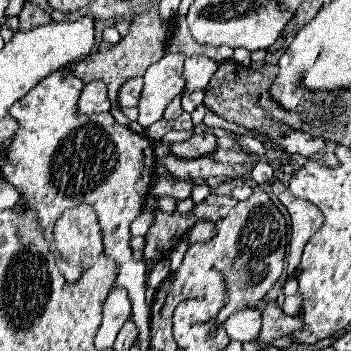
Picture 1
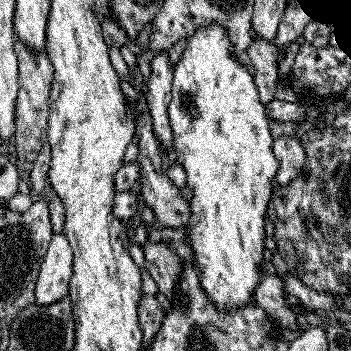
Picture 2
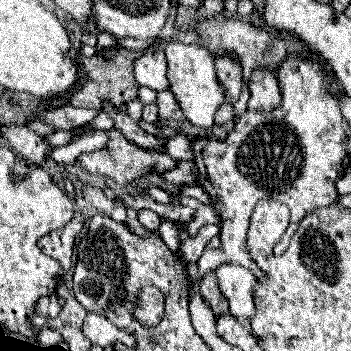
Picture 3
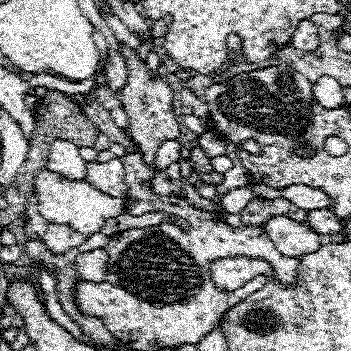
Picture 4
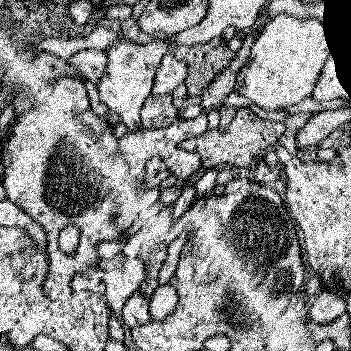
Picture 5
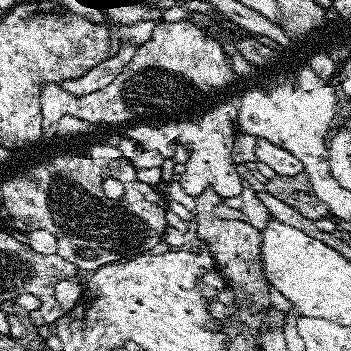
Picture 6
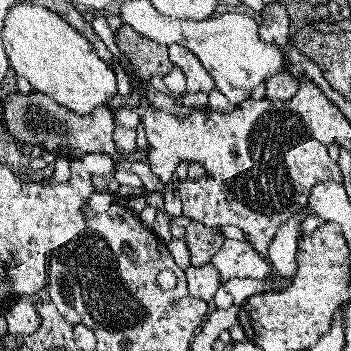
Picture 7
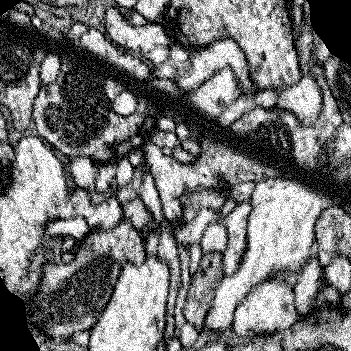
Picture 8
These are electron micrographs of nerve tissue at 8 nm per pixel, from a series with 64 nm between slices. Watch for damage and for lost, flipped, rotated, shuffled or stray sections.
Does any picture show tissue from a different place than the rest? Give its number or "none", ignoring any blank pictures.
2

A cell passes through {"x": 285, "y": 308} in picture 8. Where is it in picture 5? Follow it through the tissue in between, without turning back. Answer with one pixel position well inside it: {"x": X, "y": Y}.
{"x": 176, "y": 8}

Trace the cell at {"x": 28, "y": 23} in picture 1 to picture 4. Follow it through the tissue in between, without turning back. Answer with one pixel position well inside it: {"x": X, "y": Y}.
{"x": 10, "y": 317}

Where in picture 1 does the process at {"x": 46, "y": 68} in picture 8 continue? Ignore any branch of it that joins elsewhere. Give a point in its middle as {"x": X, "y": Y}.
{"x": 243, "y": 327}

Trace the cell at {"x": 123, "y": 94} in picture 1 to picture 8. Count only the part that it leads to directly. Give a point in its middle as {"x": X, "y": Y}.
{"x": 333, "y": 231}

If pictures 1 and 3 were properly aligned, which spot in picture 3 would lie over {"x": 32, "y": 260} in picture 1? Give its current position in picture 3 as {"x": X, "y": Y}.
{"x": 309, "y": 236}

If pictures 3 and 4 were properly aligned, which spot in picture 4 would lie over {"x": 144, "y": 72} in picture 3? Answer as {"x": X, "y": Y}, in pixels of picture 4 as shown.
{"x": 63, "y": 147}

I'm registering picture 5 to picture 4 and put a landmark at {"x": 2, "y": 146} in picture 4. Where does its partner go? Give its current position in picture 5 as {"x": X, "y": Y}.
{"x": 186, "y": 9}

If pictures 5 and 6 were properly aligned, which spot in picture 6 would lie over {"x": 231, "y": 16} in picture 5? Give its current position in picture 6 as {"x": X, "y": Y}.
{"x": 350, "y": 223}

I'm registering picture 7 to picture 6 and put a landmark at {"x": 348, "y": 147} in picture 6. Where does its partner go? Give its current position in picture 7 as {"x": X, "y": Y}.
{"x": 193, "y": 0}

